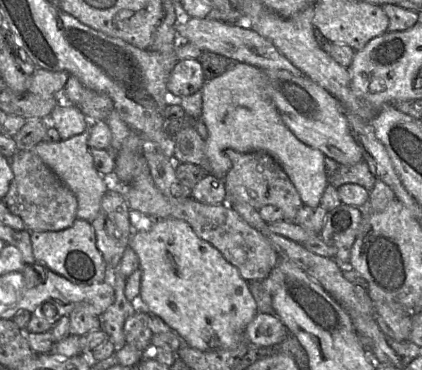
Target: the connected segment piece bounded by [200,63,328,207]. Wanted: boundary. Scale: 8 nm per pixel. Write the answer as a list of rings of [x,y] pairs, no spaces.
[[[233,63],[222,75],[205,81],[200,92],[203,99],[200,119],[208,131],[205,150],[211,172],[207,174],[224,177],[232,168],[231,159],[226,154],[227,150],[239,153],[264,151],[270,154],[286,172],[304,205],[310,207],[320,205],[328,184],[324,164],[326,156],[321,151],[301,142],[284,124],[278,110],[268,96],[268,77],[264,71],[245,63]]]

